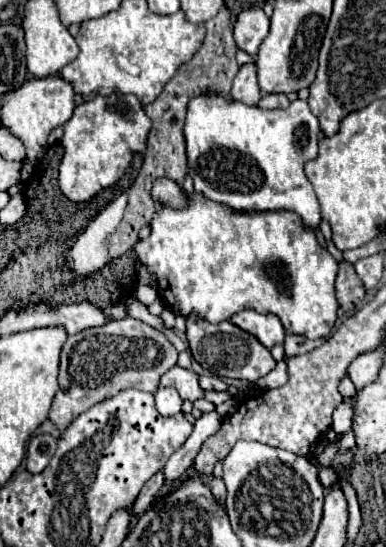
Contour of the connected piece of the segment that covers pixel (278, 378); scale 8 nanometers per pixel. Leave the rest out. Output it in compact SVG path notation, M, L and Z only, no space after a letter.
M279 361L273 371L269 371L265 377L261 377L257 381L257 385L261 389L275 389L275 387L281 387L283 383L287 383L287 365L285 365L285 361Z

